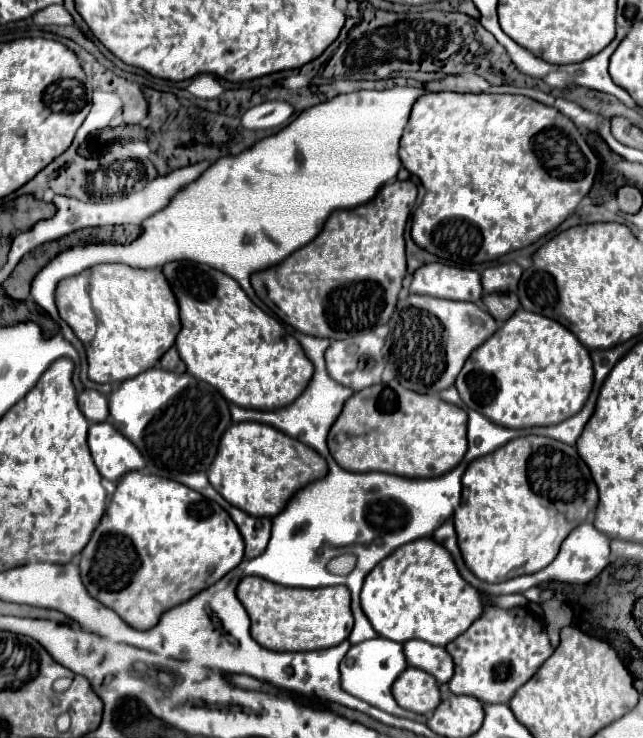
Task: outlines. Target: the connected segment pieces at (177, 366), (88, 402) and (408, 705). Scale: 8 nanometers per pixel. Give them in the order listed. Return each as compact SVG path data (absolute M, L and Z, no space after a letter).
M174 346L160 358L160 364L158 366L164 368L164 370L170 370L170 372L176 372L176 374L186 372L186 364L180 360L180 356L178 356L178 352L176 352Z
M84 390L78 396L78 406L80 406L82 414L88 418L88 422L92 422L92 424L104 422L110 414L108 398L96 390Z
M406 668L404 674L394 682L392 692L402 708L418 714L434 712L442 702L438 682L424 670Z

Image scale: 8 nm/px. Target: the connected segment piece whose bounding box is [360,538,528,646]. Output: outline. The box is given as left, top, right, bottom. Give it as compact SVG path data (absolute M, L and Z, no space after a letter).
M432 538L412 540L374 566L364 580L360 602L370 624L382 638L400 644L410 638L418 638L434 646L446 646L458 638L474 620L482 616L486 604L498 608L528 604L522 594L486 596L478 592L460 576L450 552Z

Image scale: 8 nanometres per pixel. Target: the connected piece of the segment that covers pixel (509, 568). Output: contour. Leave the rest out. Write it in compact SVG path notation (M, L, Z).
M524 436L524 438L516 438L512 442L508 442L506 446L498 448L496 452L492 454L486 454L482 458L476 458L468 470L464 472L464 478L462 478L462 500L460 500L460 506L456 508L454 512L454 526L456 526L456 534L458 534L458 544L460 544L460 552L464 556L464 562L466 566L484 582L504 582L504 580L510 580L510 578L516 578L516 576L524 576L524 574L534 574L542 568L546 568L558 554L560 550L560 544L564 542L564 538L578 526L586 520L588 512L598 504L598 488L590 476L590 470L588 466L584 464L584 460L578 456L576 448L574 446L568 446L568 444L562 444L562 442L554 442L552 438L544 438L544 436Z

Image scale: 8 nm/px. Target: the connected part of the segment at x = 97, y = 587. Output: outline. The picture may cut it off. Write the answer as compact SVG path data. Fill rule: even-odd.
M130 472L120 478L102 522L82 550L80 572L92 598L118 612L132 628L148 630L166 610L216 584L242 558L242 536L216 502L180 482Z

